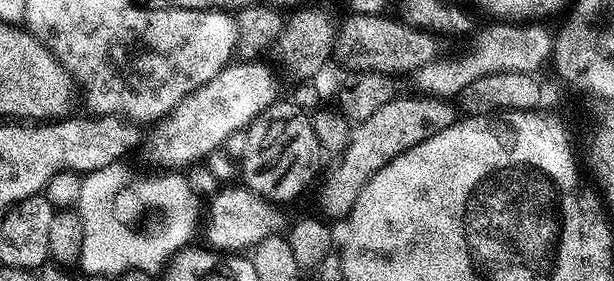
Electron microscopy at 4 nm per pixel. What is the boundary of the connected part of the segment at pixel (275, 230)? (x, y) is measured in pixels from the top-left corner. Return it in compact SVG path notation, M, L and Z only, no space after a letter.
M224 186L219 189L207 201L208 221L204 224L204 236L212 248L217 248L220 254L240 254L245 250L256 247L262 238L283 233L286 228L284 224L284 211L281 205L264 200L258 194L254 194L249 188L243 186Z

